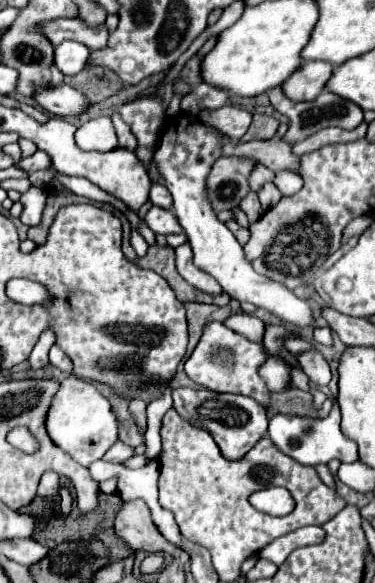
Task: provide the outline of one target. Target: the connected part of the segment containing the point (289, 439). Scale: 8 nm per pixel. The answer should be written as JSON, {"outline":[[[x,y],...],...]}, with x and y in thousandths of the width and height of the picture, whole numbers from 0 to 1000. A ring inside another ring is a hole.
{"outline":[[[885,698],[880,712],[864,719],[848,715],[800,715],[800,712],[725,712],[715,732],[720,753],[747,767],[752,777],[773,780],[805,798],[869,798],[885,787],[907,787],[912,794],[939,794],[955,787],[955,767],[907,739],[907,702]]]}

